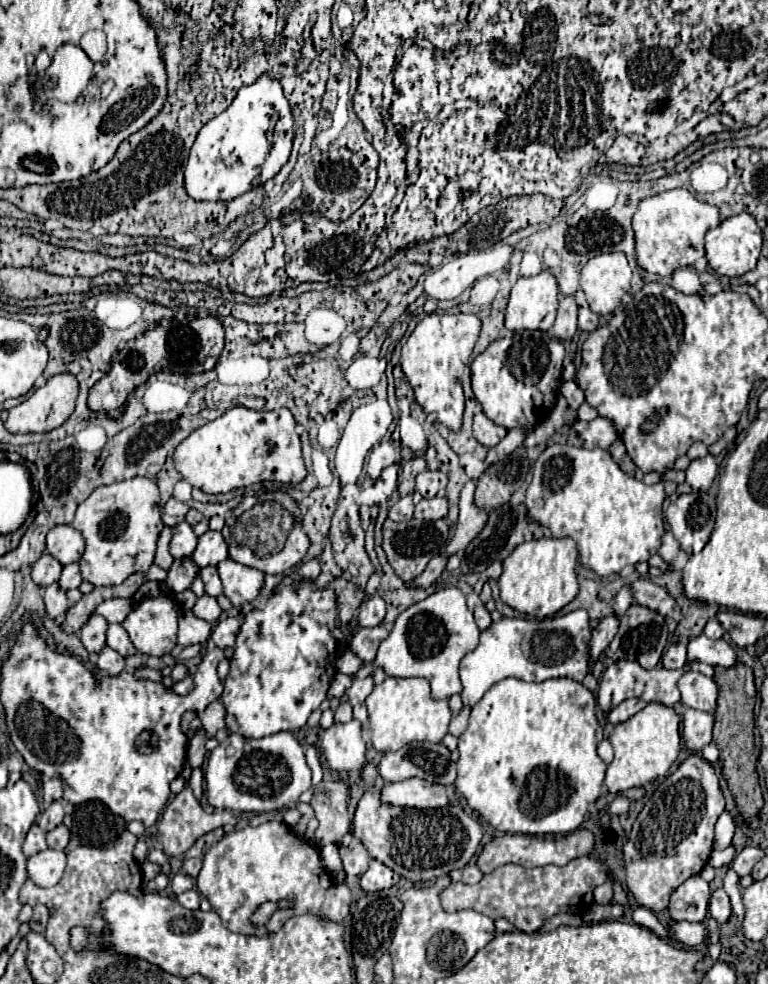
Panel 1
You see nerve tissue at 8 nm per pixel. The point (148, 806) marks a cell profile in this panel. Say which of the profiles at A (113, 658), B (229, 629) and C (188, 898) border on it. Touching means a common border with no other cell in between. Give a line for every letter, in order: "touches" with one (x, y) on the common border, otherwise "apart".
A: touches (113, 676)
B: touches (217, 646)
C: apart

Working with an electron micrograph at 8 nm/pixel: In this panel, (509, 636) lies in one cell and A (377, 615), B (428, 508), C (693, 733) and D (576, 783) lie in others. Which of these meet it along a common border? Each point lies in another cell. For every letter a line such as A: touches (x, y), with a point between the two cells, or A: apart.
A: apart
B: apart
C: apart
D: touches (527, 681)

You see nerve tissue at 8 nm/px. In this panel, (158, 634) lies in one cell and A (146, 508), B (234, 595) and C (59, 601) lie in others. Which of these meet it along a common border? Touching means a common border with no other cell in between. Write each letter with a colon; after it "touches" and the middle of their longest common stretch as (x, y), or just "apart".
A: apart
B: apart
C: apart

